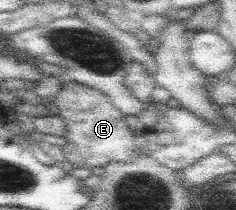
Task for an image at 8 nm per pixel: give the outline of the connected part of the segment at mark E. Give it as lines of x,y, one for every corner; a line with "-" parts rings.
68,82
56,93
55,104
60,109
60,116
66,120
67,143
62,148
72,167
104,168
112,161
136,161
140,157
141,140
126,123
126,116
110,105
109,97
100,90

